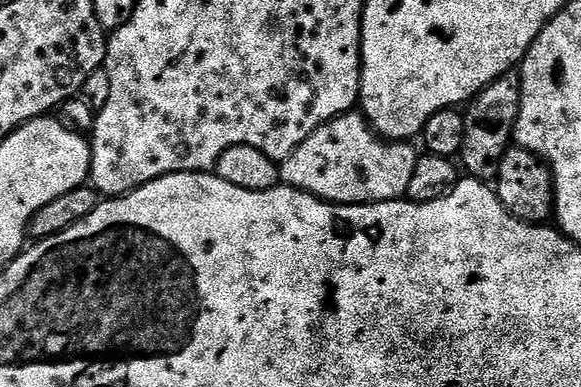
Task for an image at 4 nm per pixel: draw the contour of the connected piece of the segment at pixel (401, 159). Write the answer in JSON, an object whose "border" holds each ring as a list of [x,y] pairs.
{"border":[[[353,109],[346,115],[340,115],[329,123],[324,123],[294,153],[287,155],[279,164],[280,183],[286,187],[296,187],[316,199],[326,203],[389,203],[405,198],[410,189],[410,177],[414,174],[414,165],[418,151],[408,141],[382,139],[364,118],[359,110]]]}

